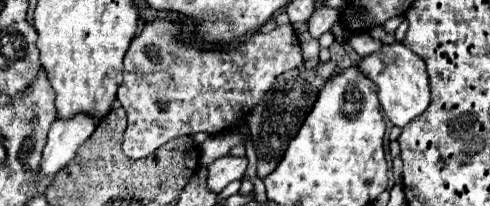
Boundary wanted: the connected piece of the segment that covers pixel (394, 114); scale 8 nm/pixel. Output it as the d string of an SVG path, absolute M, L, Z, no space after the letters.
M388 44L382 46L378 52L366 56L360 62L362 72L378 86L378 98L384 114L394 126L404 128L410 120L420 116L428 104L430 104L430 86L428 86L428 74L424 60L408 50L404 44Z

